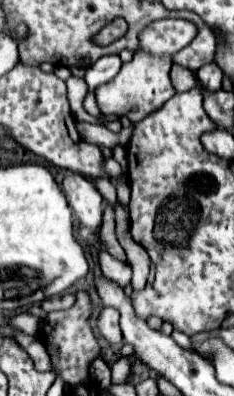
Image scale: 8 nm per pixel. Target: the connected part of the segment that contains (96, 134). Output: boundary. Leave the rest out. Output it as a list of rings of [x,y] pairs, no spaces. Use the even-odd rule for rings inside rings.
[[[77,122],[77,130],[82,140],[94,144],[96,146],[104,146],[113,148],[116,144],[126,146],[126,142],[132,136],[132,126],[130,128],[122,128],[122,132],[113,133],[105,129],[105,126],[91,124],[88,122]]]

